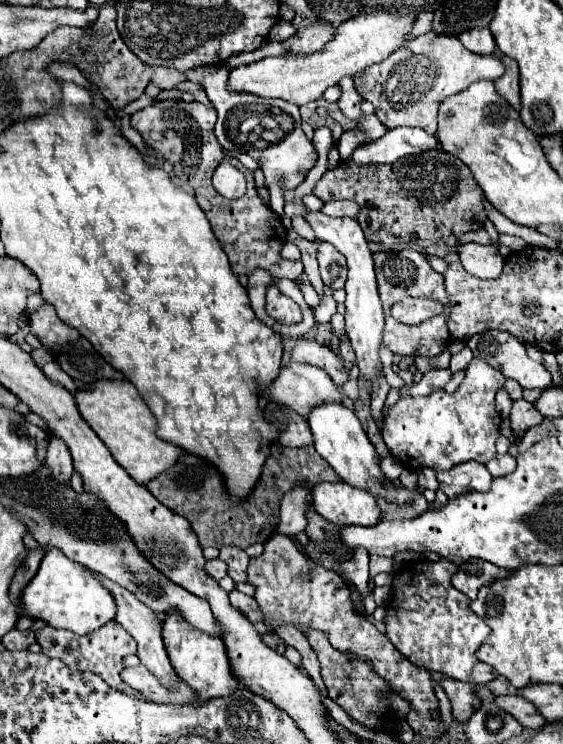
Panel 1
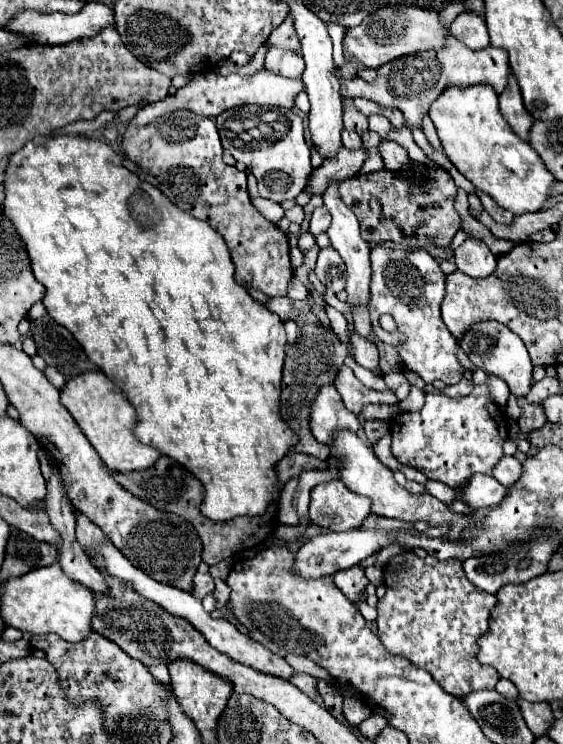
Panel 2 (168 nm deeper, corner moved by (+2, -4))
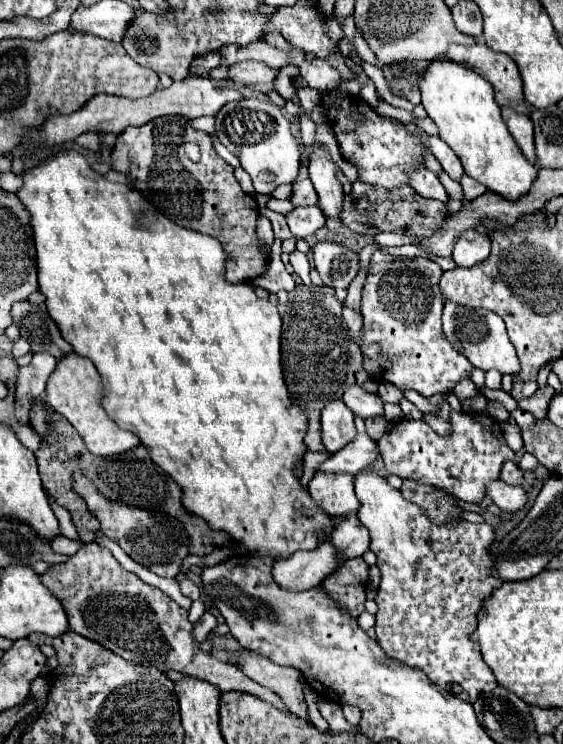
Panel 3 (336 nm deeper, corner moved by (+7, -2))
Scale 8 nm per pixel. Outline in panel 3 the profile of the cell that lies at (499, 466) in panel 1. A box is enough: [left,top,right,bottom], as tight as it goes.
[500,461,524,485]

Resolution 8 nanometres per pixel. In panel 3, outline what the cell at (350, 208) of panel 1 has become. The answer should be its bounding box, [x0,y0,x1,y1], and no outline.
[286,205,324,237]

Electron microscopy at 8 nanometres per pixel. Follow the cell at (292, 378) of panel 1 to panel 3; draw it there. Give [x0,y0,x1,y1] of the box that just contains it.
[322,401,356,453]

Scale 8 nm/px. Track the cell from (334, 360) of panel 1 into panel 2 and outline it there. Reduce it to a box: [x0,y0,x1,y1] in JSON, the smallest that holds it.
[333,365,399,415]

